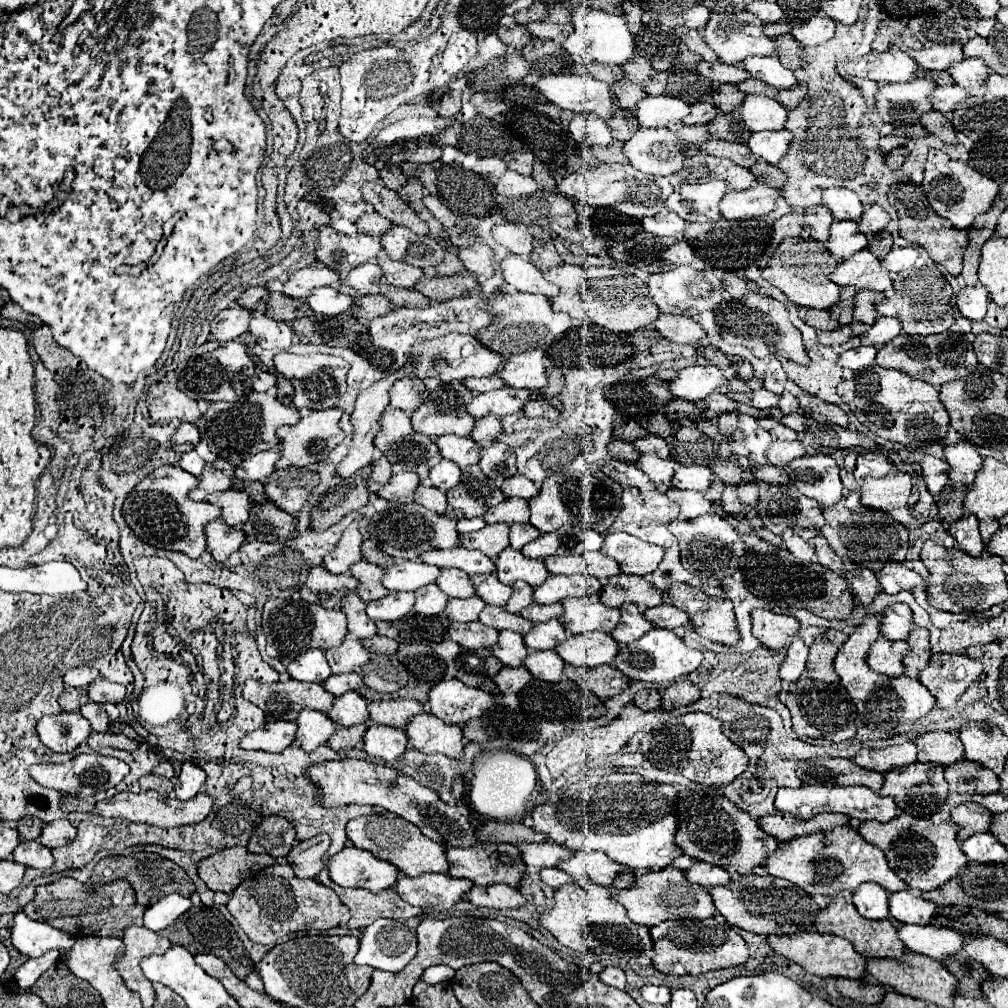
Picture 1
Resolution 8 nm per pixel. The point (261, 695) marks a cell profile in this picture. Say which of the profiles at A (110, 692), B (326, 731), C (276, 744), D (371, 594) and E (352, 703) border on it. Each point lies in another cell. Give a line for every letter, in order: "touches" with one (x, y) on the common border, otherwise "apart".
A: apart
B: touches (309, 709)
C: touches (281, 720)
D: apart
E: touches (331, 706)

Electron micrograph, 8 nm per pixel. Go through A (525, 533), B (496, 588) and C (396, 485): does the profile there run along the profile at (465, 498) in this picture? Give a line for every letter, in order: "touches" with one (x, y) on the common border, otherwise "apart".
A: apart
B: apart
C: apart

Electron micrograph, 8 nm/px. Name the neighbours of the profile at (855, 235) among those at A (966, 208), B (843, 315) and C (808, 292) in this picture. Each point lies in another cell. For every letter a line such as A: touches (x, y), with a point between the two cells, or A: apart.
A: apart
B: apart
C: touches (830, 252)

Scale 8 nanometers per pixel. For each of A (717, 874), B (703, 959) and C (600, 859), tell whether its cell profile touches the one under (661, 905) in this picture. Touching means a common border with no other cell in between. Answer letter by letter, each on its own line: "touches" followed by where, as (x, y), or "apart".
A: touches (693, 882)
B: touches (684, 919)
C: touches (627, 888)

